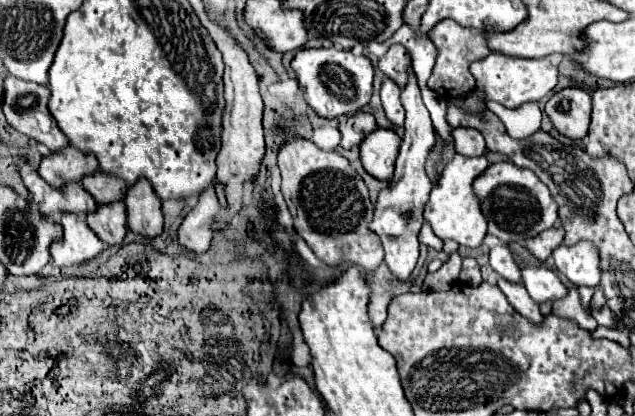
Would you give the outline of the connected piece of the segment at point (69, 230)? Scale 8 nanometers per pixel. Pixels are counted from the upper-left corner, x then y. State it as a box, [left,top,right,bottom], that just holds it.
[50,214,104,266]

